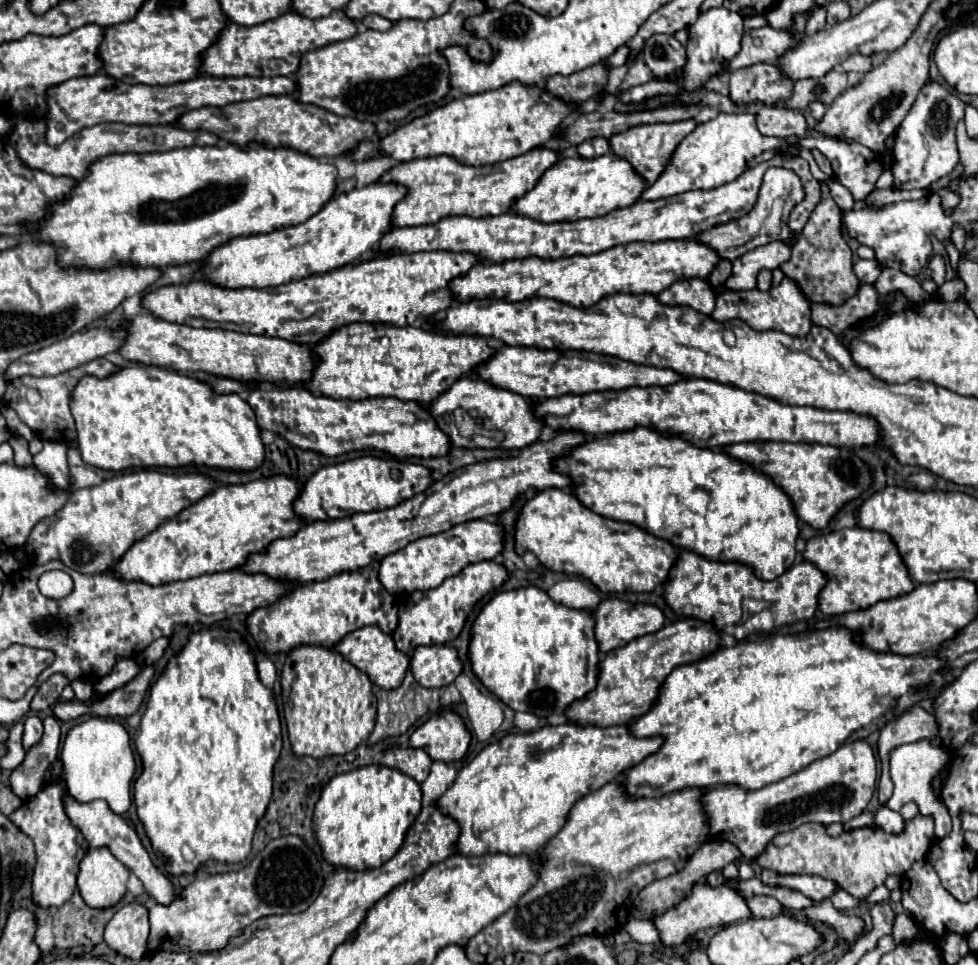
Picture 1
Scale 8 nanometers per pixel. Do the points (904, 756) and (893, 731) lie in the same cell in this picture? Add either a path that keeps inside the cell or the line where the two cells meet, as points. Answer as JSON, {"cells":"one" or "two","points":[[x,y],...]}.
{"cells":"two","points":[[894,782],[890,776],[891,753],[896,748],[899,748],[904,744],[912,744],[912,742],[927,740]]}

